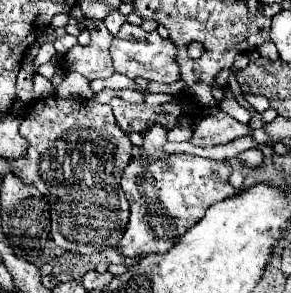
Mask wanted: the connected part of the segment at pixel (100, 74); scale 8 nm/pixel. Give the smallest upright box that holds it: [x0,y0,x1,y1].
[62,20,114,80]

